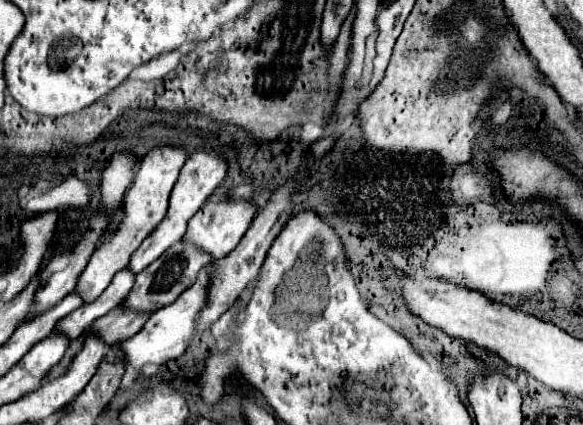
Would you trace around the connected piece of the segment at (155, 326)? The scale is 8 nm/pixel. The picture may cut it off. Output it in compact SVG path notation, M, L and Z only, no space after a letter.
M214 261L200 271L198 281L194 283L194 287L188 287L174 303L158 309L158 313L154 313L136 335L132 335L130 339L124 339L122 343L118 343L120 351L124 353L126 367L134 367L140 373L142 367L148 365L148 363L164 365L166 361L176 359L186 351L186 347L190 345L190 339L194 335L194 325L196 325L198 311L202 309L202 305L206 301L206 281L208 281L208 273L210 273L212 265L214 265Z

